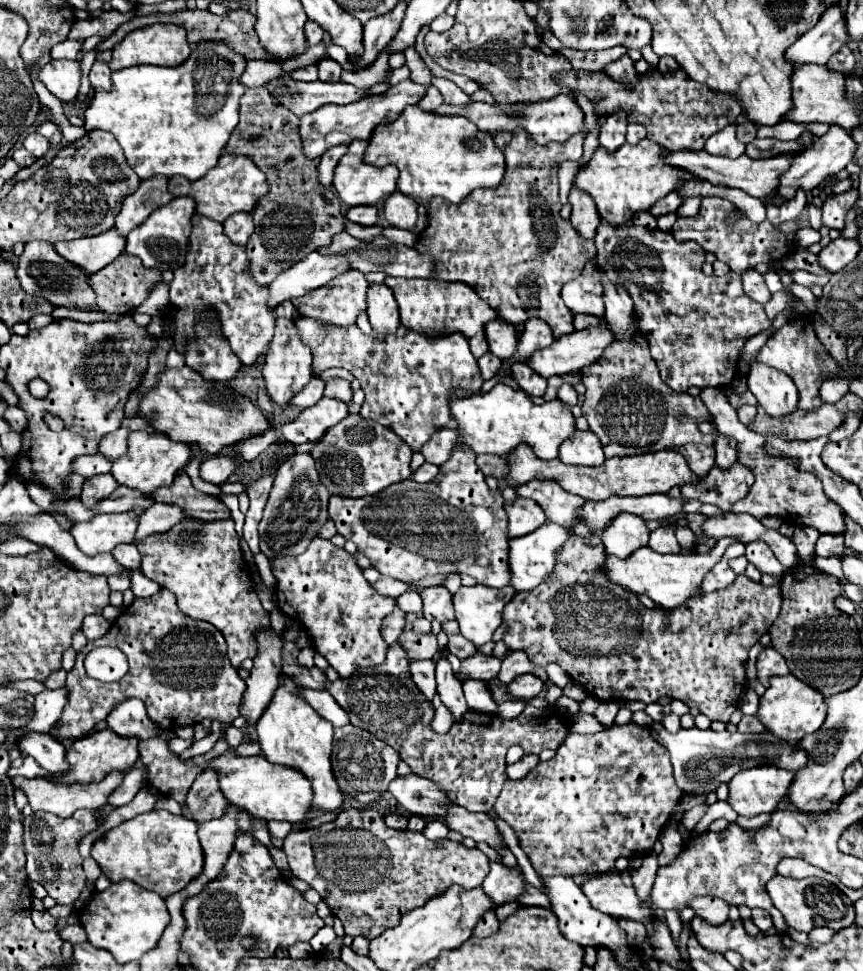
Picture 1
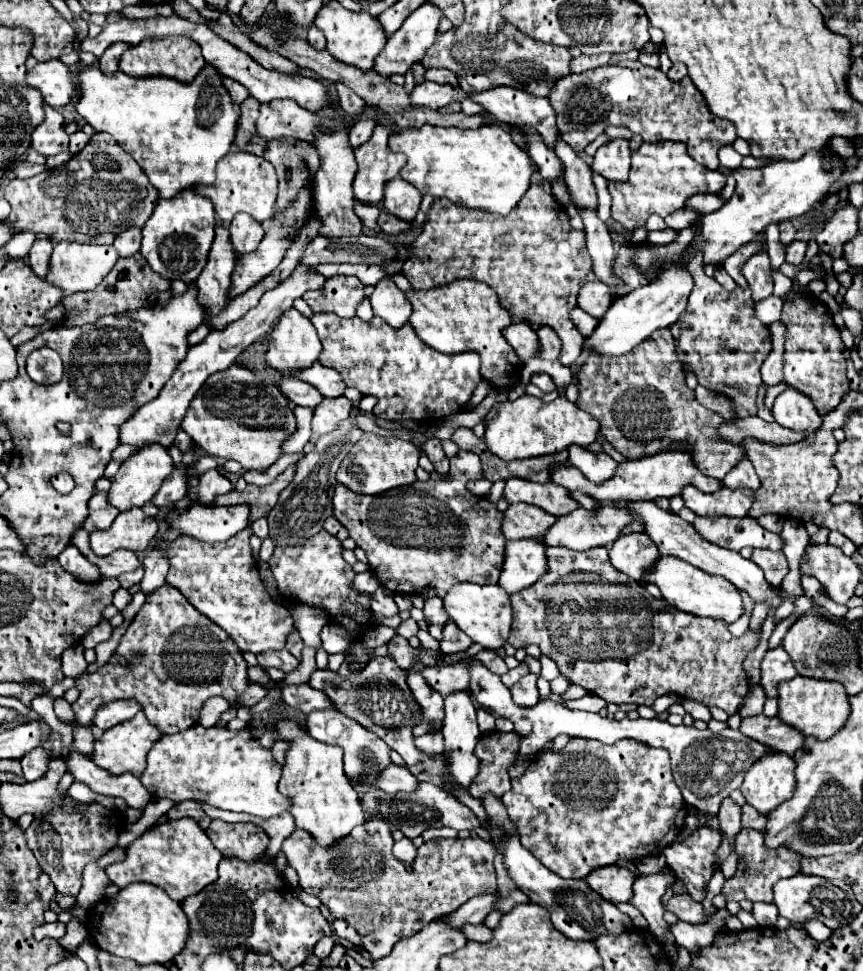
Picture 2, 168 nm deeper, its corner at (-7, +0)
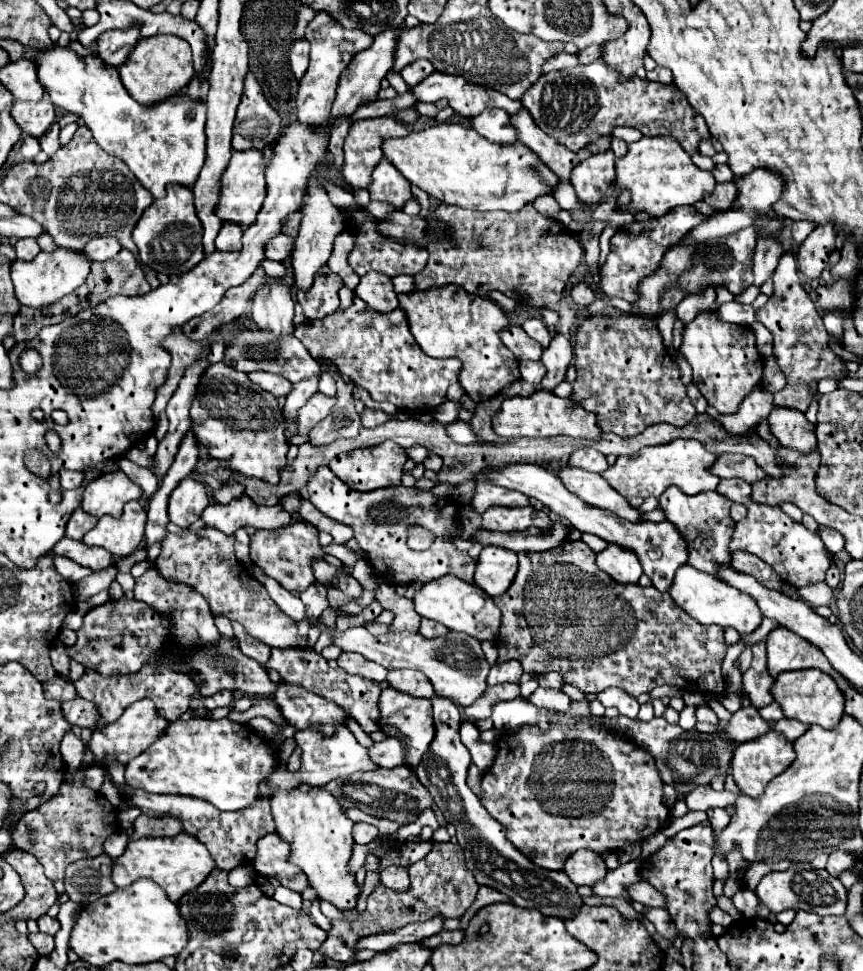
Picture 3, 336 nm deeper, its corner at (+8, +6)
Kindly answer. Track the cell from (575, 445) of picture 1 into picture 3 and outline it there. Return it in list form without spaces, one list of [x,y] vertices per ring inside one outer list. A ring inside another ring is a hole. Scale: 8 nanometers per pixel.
[[[579,449],[571,455],[569,465],[591,471],[591,473],[603,473],[607,469],[607,459],[595,449]]]

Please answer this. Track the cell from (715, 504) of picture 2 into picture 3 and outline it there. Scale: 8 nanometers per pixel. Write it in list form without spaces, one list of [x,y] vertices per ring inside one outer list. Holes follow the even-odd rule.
[[[669,487],[659,499],[659,509],[663,509],[669,523],[673,523],[679,531],[679,535],[687,541],[689,559],[687,565],[695,567],[697,571],[717,575],[723,565],[731,563],[731,551],[729,541],[735,529],[735,521],[729,517],[729,499],[723,499],[723,495],[717,495],[715,491],[701,493],[701,495],[685,495],[677,487]]]

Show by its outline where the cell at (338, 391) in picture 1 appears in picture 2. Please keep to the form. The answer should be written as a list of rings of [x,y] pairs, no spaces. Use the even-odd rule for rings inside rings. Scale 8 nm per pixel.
[[[318,361],[316,365],[312,365],[312,369],[296,373],[296,377],[306,383],[312,383],[324,397],[340,397],[346,389],[340,373],[336,373],[336,369],[322,367]]]

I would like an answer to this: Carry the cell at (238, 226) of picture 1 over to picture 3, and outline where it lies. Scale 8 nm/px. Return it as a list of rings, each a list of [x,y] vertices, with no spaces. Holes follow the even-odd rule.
[[[223,223],[221,231],[215,239],[215,247],[217,247],[217,251],[239,251],[241,237],[243,237],[243,229],[237,227],[237,223]]]

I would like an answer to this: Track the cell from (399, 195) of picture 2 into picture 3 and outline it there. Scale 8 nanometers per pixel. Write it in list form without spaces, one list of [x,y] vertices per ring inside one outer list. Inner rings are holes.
[[[387,157],[379,161],[373,171],[373,181],[367,187],[373,201],[387,201],[397,209],[411,199],[411,183],[389,163]]]

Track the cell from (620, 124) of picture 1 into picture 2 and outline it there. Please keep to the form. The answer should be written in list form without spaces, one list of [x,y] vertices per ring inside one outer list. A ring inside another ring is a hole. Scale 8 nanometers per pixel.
[[[612,139],[602,145],[594,155],[592,169],[604,175],[608,181],[624,181],[630,169],[630,141]]]

